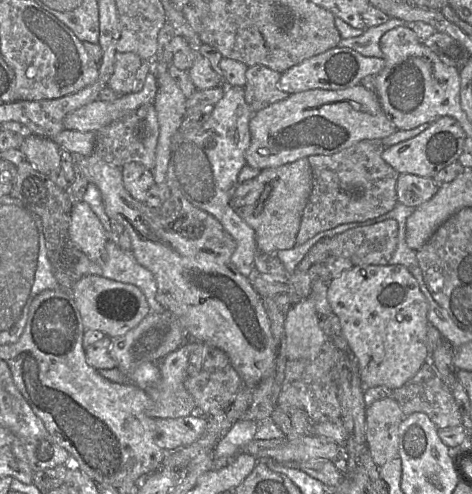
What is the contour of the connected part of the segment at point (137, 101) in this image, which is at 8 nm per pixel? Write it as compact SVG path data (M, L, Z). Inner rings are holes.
M151 71L139 92L119 96L115 101L94 100L70 113L63 125L67 130L97 132L103 127L122 119L142 105L153 103L157 94L157 80Z

